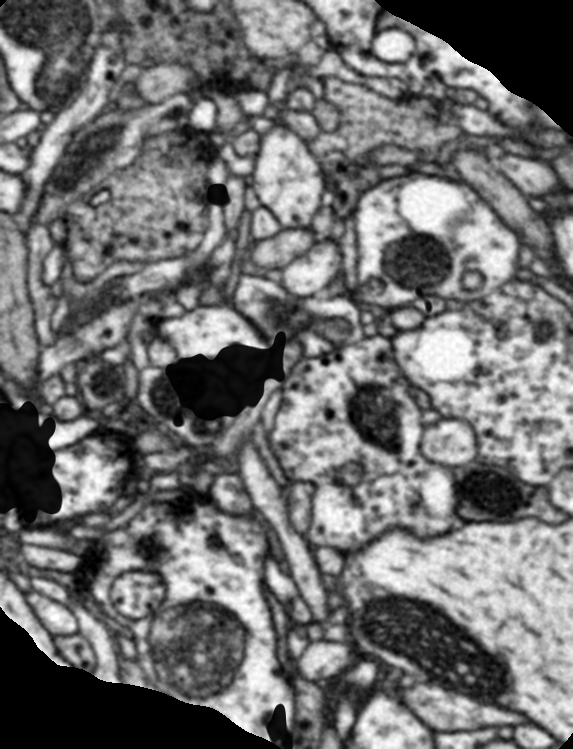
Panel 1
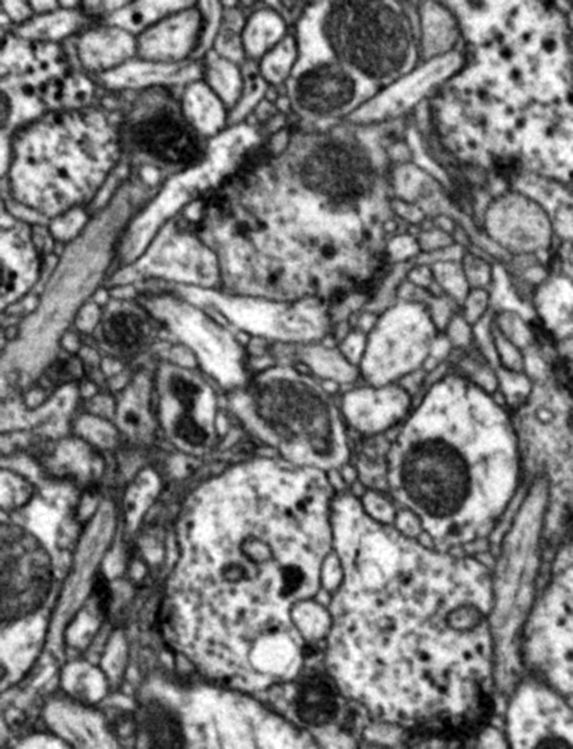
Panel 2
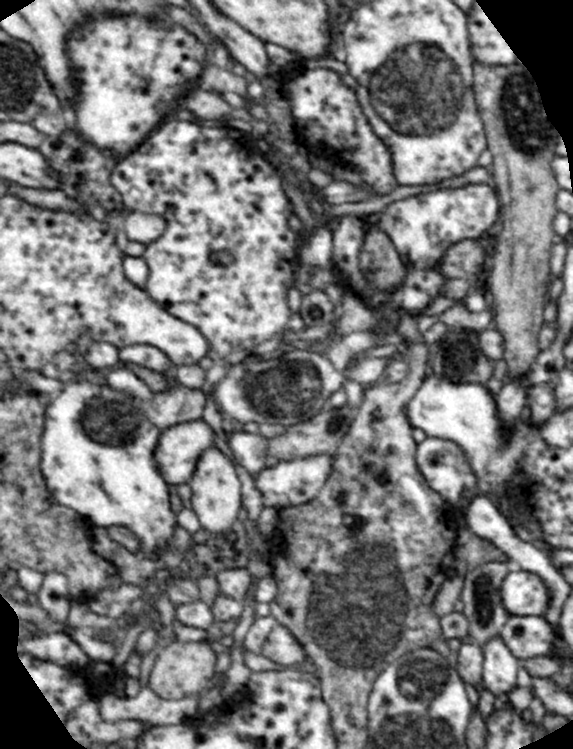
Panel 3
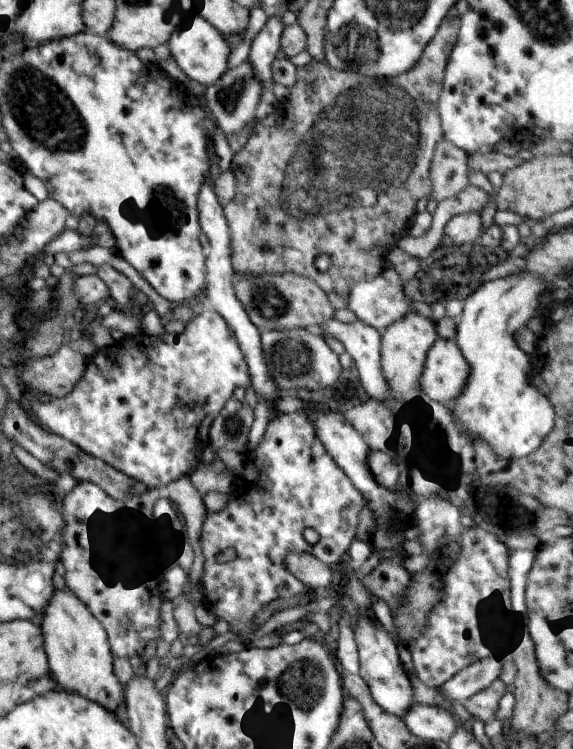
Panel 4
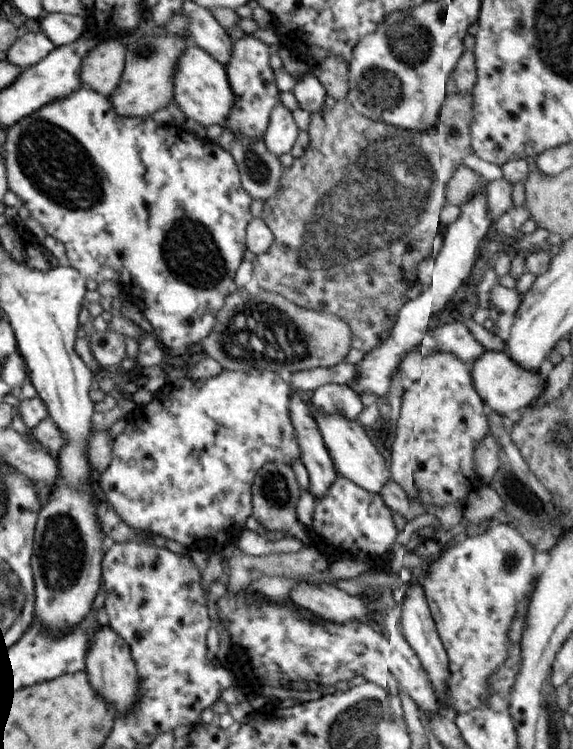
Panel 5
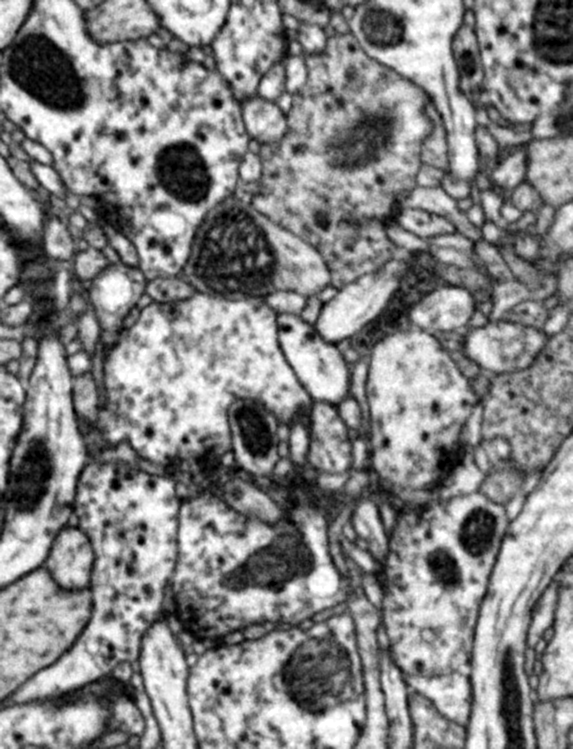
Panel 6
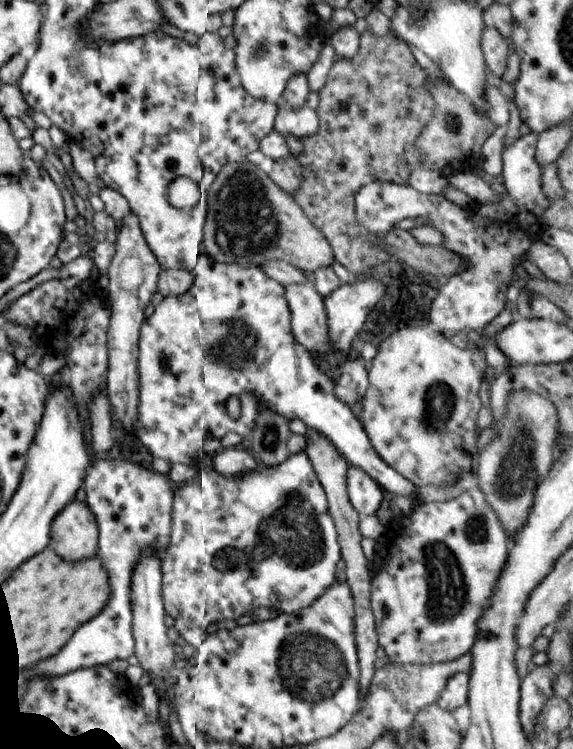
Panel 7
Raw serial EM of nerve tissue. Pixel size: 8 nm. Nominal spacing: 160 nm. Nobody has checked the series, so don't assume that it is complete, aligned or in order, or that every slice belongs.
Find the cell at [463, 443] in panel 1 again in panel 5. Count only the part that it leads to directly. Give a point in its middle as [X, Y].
[324, 601]

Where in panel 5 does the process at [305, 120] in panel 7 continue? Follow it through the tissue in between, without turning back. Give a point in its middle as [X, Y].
[260, 173]

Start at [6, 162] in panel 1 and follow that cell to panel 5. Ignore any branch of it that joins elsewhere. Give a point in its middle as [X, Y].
[206, 32]

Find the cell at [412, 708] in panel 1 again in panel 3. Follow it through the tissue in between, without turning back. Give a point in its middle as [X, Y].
[297, 18]

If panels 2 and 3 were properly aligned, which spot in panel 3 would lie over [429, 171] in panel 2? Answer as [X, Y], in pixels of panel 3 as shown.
[291, 667]

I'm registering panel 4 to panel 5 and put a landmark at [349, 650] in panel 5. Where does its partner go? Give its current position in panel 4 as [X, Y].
[302, 605]

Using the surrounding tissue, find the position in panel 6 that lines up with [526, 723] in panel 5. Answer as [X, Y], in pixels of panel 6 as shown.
[480, 686]

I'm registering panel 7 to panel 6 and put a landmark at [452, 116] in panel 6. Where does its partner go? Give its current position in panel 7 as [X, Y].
[475, 105]

